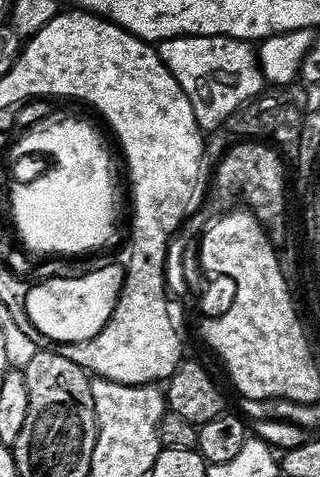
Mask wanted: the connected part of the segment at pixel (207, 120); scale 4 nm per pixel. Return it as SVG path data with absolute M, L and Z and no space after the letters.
M177 36L157 41L158 57L168 66L172 78L180 82L180 90L192 102L198 127L221 129L226 120L240 107L254 99L264 88L258 53L245 40L227 36Z

